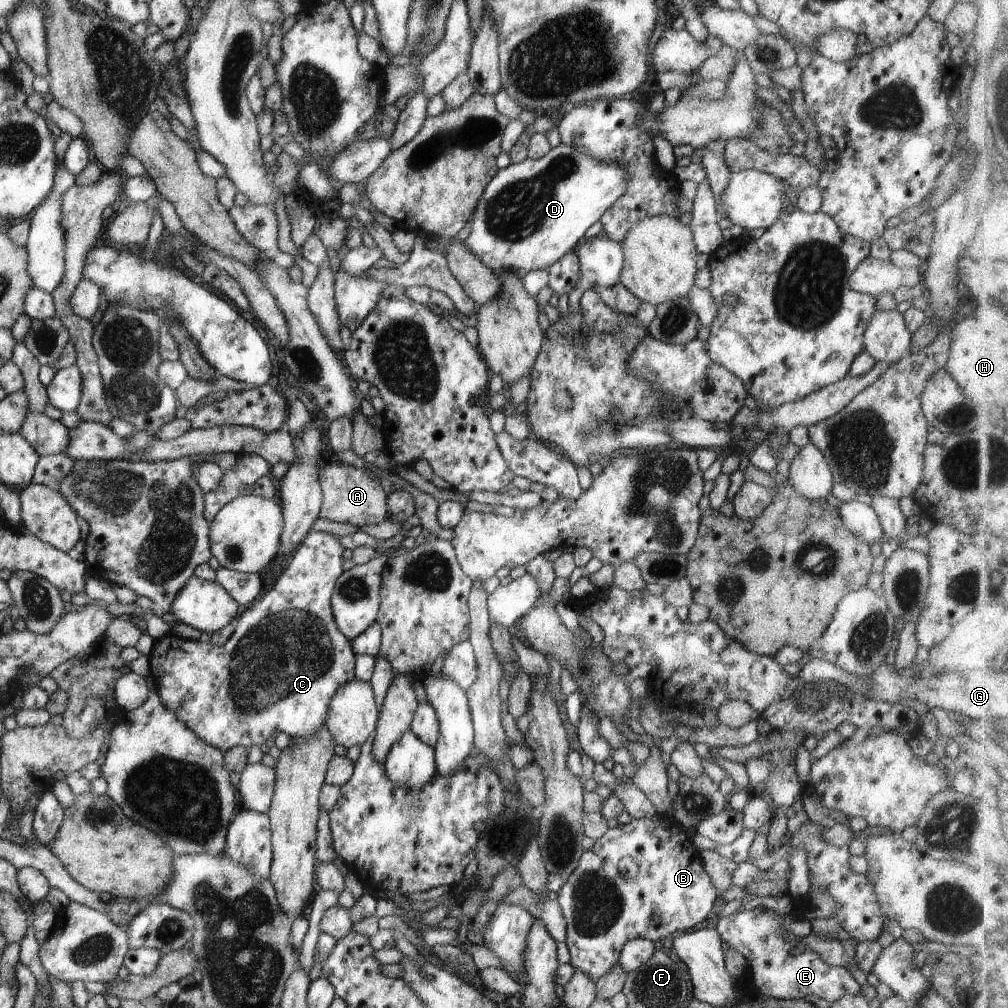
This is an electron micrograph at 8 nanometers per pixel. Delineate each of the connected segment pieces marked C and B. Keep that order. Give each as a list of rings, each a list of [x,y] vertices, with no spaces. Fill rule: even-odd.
[[[322,531],[309,532],[287,562],[284,570],[275,578],[272,590],[268,590],[260,600],[256,599],[251,606],[242,609],[237,617],[237,625],[234,632],[222,646],[212,645],[211,642],[207,644],[200,641],[181,639],[170,632],[154,640],[153,649],[148,655],[148,660],[149,674],[155,682],[155,689],[159,692],[159,696],[169,710],[174,711],[177,719],[184,721],[185,725],[188,725],[188,728],[191,728],[198,738],[219,748],[222,752],[226,752],[229,748],[238,745],[242,745],[247,749],[250,746],[254,746],[254,744],[262,746],[269,736],[272,736],[272,734],[277,736],[280,732],[288,734],[292,739],[296,737],[308,738],[315,735],[315,732],[318,732],[321,726],[325,726],[330,699],[336,694],[339,686],[346,684],[346,682],[355,677],[356,654],[351,647],[351,640],[348,640],[336,626],[331,607],[331,598],[336,579],[344,570],[342,567],[344,566],[342,563],[344,562],[344,557],[342,557],[344,549],[336,535]]]
[[[658,812],[650,818],[632,819],[627,825],[617,825],[614,828],[608,829],[604,833],[604,836],[601,836],[594,842],[590,850],[583,851],[575,869],[566,876],[564,881],[564,885],[557,892],[558,897],[556,901],[558,901],[560,905],[567,924],[565,943],[570,951],[571,959],[569,962],[575,969],[580,969],[582,972],[588,974],[590,978],[593,978],[594,982],[605,972],[608,972],[614,965],[618,964],[622,947],[630,939],[644,937],[659,944],[660,938],[664,938],[664,936],[667,937],[673,932],[684,933],[685,930],[691,930],[696,924],[711,918],[712,907],[715,906],[716,899],[719,897],[717,888],[714,886],[712,879],[708,876],[704,868],[701,851],[694,846],[692,837],[688,836],[686,829],[680,826],[672,816],[663,815]],[[652,916],[660,916],[661,922],[659,926],[650,925],[650,918],[652,918]]]

